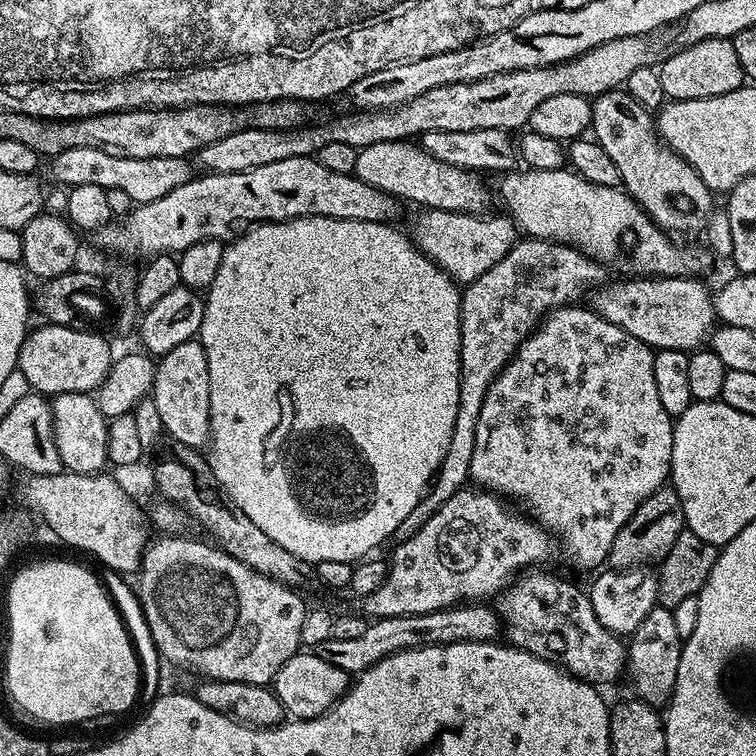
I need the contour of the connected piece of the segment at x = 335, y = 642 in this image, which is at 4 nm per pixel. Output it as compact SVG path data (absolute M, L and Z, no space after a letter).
M463 604L455 608L434 611L430 615L395 616L371 621L361 637L327 639L314 649L316 656L343 672L359 674L382 658L406 649L423 648L426 645L453 644L458 641L495 641L502 632L499 613L486 604Z

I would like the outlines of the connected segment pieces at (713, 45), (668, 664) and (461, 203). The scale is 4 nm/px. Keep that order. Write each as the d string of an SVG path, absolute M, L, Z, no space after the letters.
M722 38L703 40L680 52L672 53L661 64L658 71L664 95L671 101L710 98L718 94L726 94L741 87L746 80L732 41Z
M659 606L652 608L650 614L646 614L642 626L638 626L638 630L632 633L626 644L626 672L629 677L632 675L636 679L635 695L639 699L645 700L647 704L660 706L671 697L674 682L678 678L678 658L680 657L681 647L682 638L678 634L678 629L674 626L672 609Z
M374 142L374 146L359 149L354 175L366 186L374 186L401 202L409 200L412 204L421 204L419 207L424 210L437 208L447 212L480 214L488 204L488 188L477 173L438 162L438 158L412 142Z

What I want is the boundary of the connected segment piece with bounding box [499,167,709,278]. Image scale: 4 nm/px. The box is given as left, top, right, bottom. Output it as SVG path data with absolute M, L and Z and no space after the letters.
M567 167L520 171L513 170L499 177L500 200L504 203L503 211L525 237L570 244L585 256L605 262L619 254L623 236L632 236L632 260L644 271L641 273L656 278L695 277L707 270L709 253L703 247L679 248L672 241L675 239L660 228L623 187L598 186Z

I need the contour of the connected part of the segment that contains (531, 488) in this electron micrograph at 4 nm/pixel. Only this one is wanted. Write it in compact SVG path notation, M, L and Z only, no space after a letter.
M568 306L562 312L564 315L564 356L556 348L550 349L545 356L517 355L514 362L509 364L490 386L482 402L482 414L478 414L474 458L470 458L468 475L471 483L481 489L499 494L504 498L513 496L514 499L521 500L525 504L523 507L530 513L531 519L535 520L545 532L553 537L560 536L561 542L564 543L564 552L574 567L599 569L607 561L610 546L614 546L614 538L618 530L626 526L626 522L635 514L638 506L642 506L642 502L650 498L650 494L665 487L672 470L674 420L666 414L666 410L662 410L662 401L658 398L658 386L654 383L653 349L643 344L638 338L626 334L626 330L614 326L614 322L602 318L597 312L587 307L584 307L585 309L580 307L584 306Z

